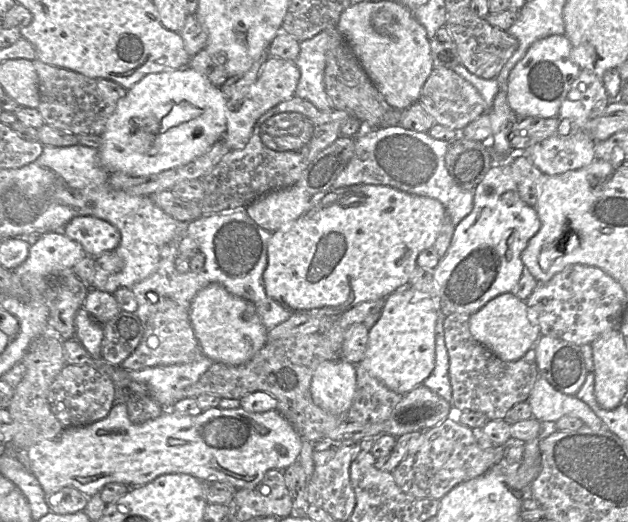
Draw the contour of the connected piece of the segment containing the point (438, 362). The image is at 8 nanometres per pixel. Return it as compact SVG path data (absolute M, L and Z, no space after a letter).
M442 308L437 313L435 327L435 367L432 373L423 381L423 385L452 404L452 389L449 379L449 356L444 338L444 320Z

